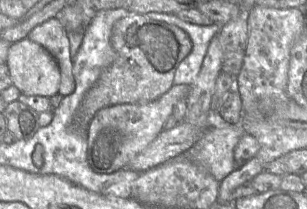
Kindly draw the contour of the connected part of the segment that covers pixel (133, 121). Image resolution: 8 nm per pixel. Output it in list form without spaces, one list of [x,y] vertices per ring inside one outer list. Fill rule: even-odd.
[[[173,85],[158,99],[146,103],[117,104],[99,110],[87,125],[87,161],[99,174],[126,168],[162,131],[178,100],[187,98],[190,85]]]

